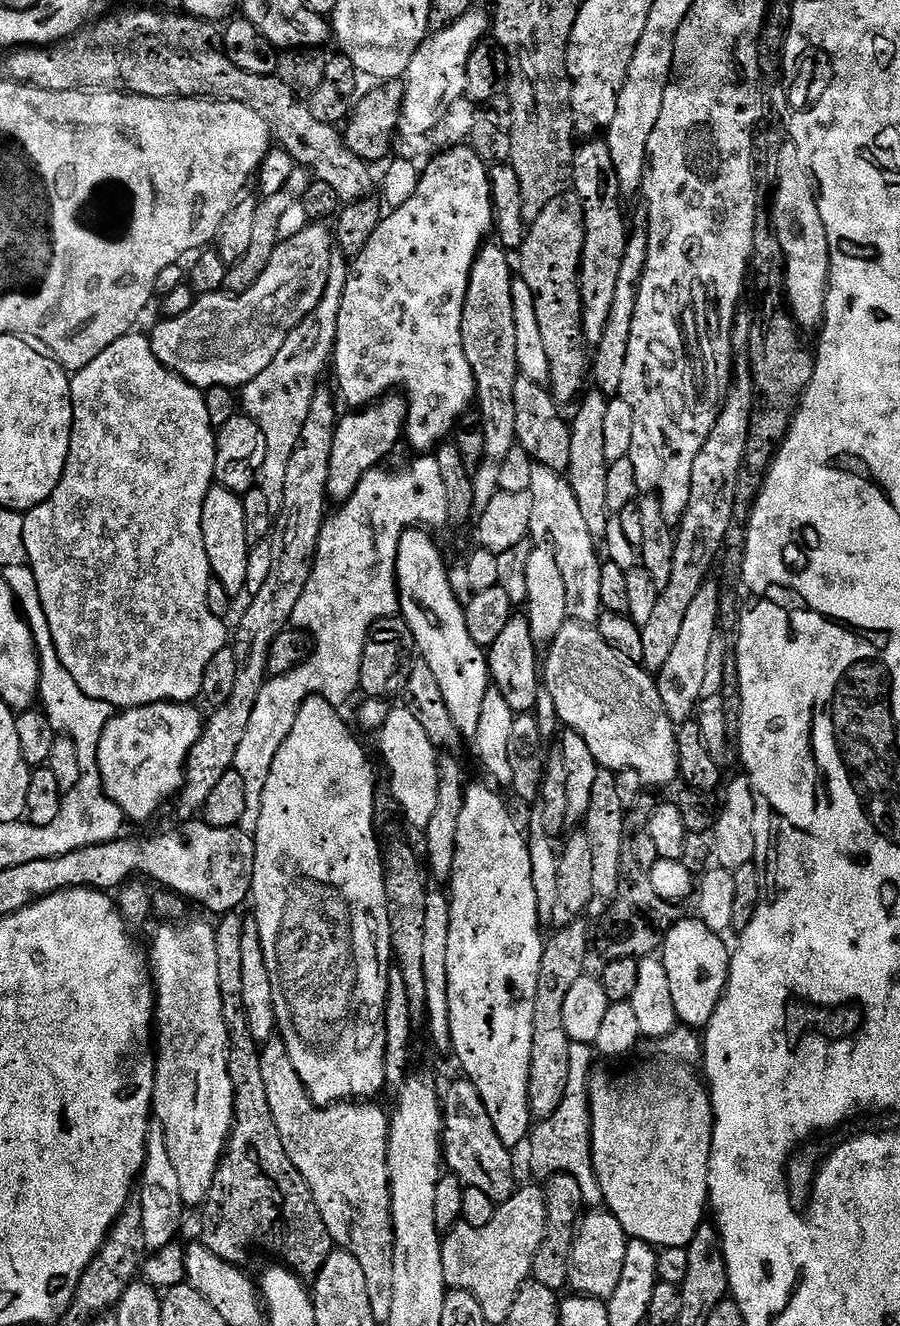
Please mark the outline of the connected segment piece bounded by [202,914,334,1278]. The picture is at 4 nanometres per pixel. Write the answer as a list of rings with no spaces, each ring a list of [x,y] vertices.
[[[224,914],[219,917],[219,920],[220,924],[217,923],[215,925],[216,953],[218,954],[218,986],[222,990],[222,1014],[226,1018],[226,1030],[230,1038],[230,1062],[228,1065],[230,1066],[230,1080],[234,1086],[236,1117],[232,1123],[232,1137],[228,1139],[228,1147],[224,1150],[224,1157],[220,1160],[220,1168],[216,1171],[212,1189],[202,1208],[202,1211],[204,1211],[204,1236],[202,1236],[202,1242],[210,1250],[214,1250],[214,1254],[218,1254],[218,1258],[222,1258],[226,1262],[240,1266],[245,1263],[243,1260],[247,1258],[248,1251],[250,1251],[255,1244],[260,1244],[265,1240],[265,1242],[284,1259],[281,1261],[283,1261],[287,1267],[291,1268],[297,1276],[301,1278],[315,1278],[322,1270],[326,1258],[334,1251],[334,1245],[330,1238],[330,1230],[326,1230],[326,1222],[322,1222],[322,1214],[314,1202],[314,1194],[310,1190],[306,1178],[302,1178],[302,1174],[298,1174],[298,1166],[294,1166],[294,1162],[290,1162],[290,1154],[286,1154],[286,1146],[282,1146],[282,1134],[278,1134],[278,1126],[274,1122],[274,1114],[270,1110],[270,1097],[266,1094],[266,1082],[262,1078],[262,1062],[260,1061],[262,1048],[261,1045],[257,1044],[254,1034],[250,1034],[250,1022],[246,1020],[246,1006],[242,998],[242,934],[244,933],[244,926],[246,923],[245,917],[240,917],[240,914]]]

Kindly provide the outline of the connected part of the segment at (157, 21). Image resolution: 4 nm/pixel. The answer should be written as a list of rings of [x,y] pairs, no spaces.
[[[140,8],[137,12],[124,12],[120,17],[108,16],[105,20],[97,19],[91,26],[81,28],[73,36],[51,47],[25,46],[9,51],[7,75],[17,84],[55,92],[127,92],[129,96],[145,96],[155,100],[183,98],[238,102],[242,106],[250,106],[254,114],[262,114],[262,118],[272,129],[275,143],[285,148],[296,159],[299,167],[307,168],[315,179],[326,182],[326,186],[333,188],[341,205],[367,200],[373,195],[374,184],[372,188],[369,161],[358,158],[358,154],[354,154],[354,150],[346,146],[337,125],[318,122],[307,103],[296,96],[294,90],[290,90],[290,86],[286,86],[286,82],[282,82],[279,76],[259,76],[246,74],[246,70],[238,70],[238,66],[230,62],[228,53],[224,51],[224,37],[213,21],[201,20],[198,16],[189,16],[179,10],[159,11]]]

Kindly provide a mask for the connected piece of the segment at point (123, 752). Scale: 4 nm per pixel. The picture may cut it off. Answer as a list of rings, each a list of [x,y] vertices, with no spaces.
[[[165,702],[125,708],[117,711],[102,730],[102,738],[98,742],[98,770],[104,793],[123,810],[129,821],[150,819],[168,799],[171,801],[184,787],[184,769],[188,767],[188,755],[194,750],[206,725],[205,713],[200,713],[196,706],[192,702]]]

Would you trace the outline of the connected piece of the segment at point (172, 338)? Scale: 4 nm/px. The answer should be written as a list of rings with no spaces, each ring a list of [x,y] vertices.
[[[309,223],[300,234],[289,240],[281,240],[277,244],[266,270],[250,286],[250,290],[229,294],[227,291],[211,292],[200,296],[186,310],[186,314],[178,314],[173,320],[161,319],[160,325],[150,332],[152,349],[171,372],[177,372],[186,382],[194,387],[207,390],[214,386],[222,386],[233,390],[243,389],[250,383],[274,358],[278,358],[278,350],[282,350],[292,339],[292,333],[303,320],[307,320],[324,304],[324,291],[330,278],[332,257],[334,255],[334,232],[327,223]]]

